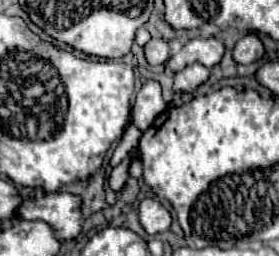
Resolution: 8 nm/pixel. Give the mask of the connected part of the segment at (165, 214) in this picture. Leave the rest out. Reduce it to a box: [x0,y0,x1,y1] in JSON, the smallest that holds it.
[140,198,172,234]

